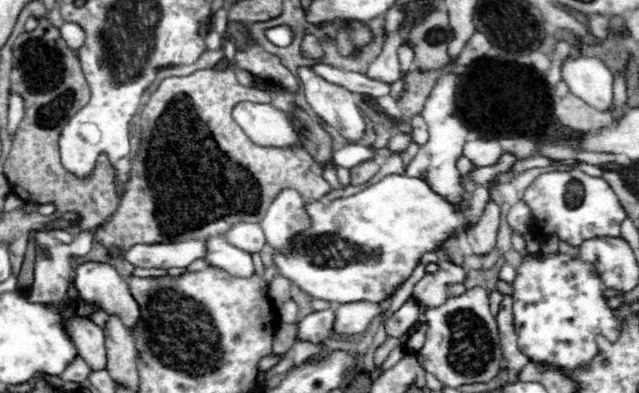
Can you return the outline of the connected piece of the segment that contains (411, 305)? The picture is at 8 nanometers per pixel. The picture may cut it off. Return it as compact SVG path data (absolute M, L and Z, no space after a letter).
M410 296L392 316L384 318L386 336L402 338L418 322L420 312L422 312L422 304L418 304L418 300L414 296Z

